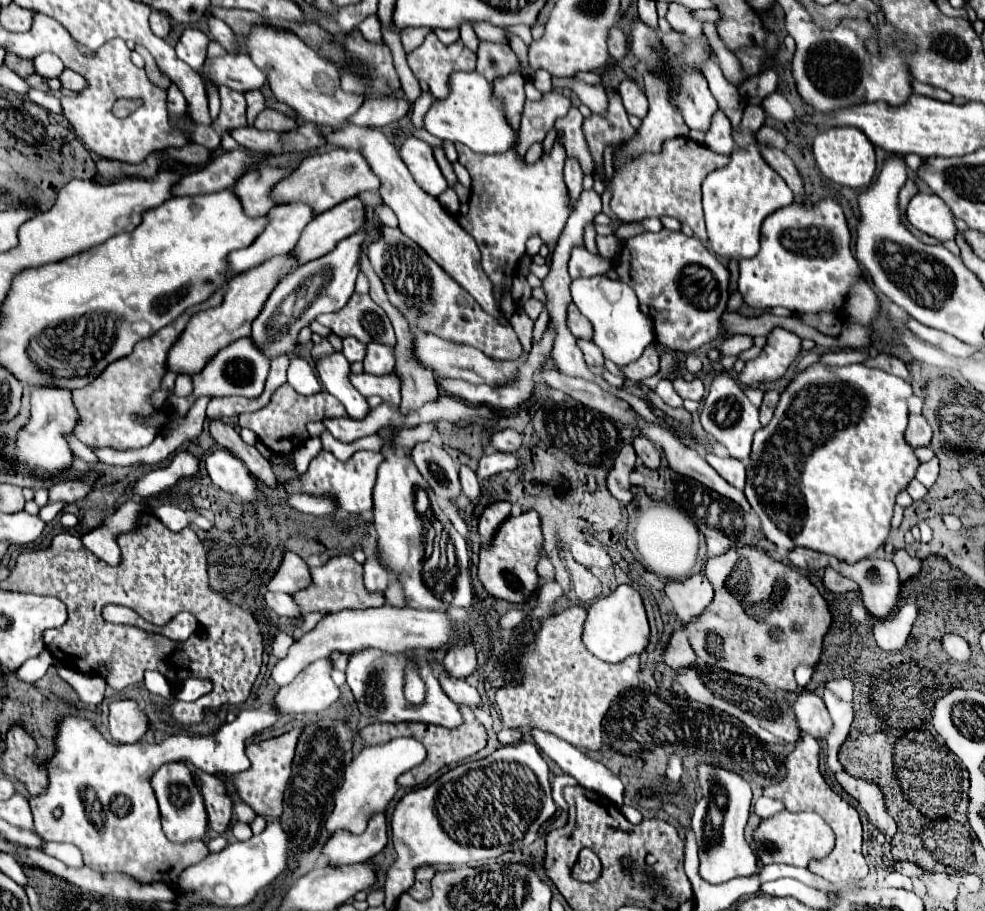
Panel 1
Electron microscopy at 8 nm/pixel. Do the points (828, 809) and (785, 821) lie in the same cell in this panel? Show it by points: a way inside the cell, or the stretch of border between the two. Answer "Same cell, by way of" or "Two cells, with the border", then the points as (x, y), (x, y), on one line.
Two cells, with the border (785, 809), (793, 813), (811, 812), (819, 814), (834, 831), (835, 848), (825, 858), (813, 861), (809, 865), (809, 869)

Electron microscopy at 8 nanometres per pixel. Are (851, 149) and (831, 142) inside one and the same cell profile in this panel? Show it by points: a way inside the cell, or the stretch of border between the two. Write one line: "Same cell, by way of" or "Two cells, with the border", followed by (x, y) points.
Same cell, by way of (847, 146)

